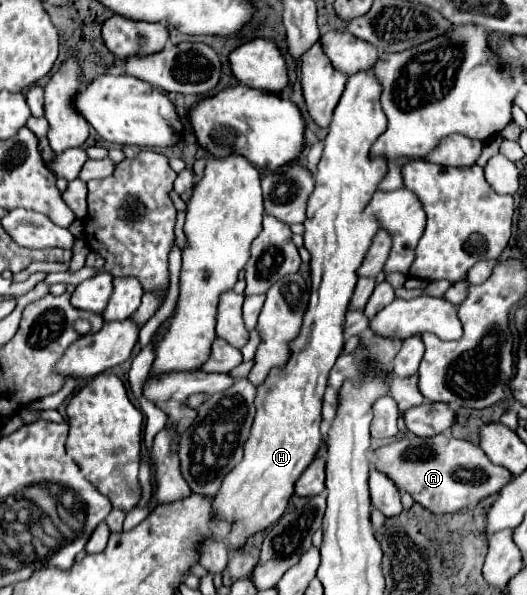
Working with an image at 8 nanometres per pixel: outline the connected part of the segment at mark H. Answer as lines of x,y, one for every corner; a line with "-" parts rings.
373,69
353,73
349,75
349,85
345,87
345,93
335,107
333,121
329,125
329,133
325,139
325,149
321,155
321,161
317,165
315,175
315,191
309,197
307,203
307,221
305,221
305,249
311,253
311,297
309,297
309,309
305,311
301,333
289,341
289,359
285,365
273,367
265,379
257,387
257,415
249,433
249,441
245,443
245,455
243,461
229,473
229,477
223,479
223,485
217,493
217,499
213,501
213,511
217,519
225,517
237,517
231,533
227,535
225,543
229,549
241,547
245,539
261,529
267,529
269,525
275,525
279,517
285,513
285,507
293,495
293,485
299,479
299,475
311,465
315,459
319,447
321,447
321,397
325,395
327,387
327,375
331,367
335,365
335,359
345,347
343,337
343,323
345,313
349,309
349,301
353,297
353,289
357,283
357,265
365,259
365,253
369,251
369,241
373,241
375,233
379,231
377,217
371,213
365,213
365,205
369,203
369,197
377,191
379,183
387,175
387,161
385,157
371,157
371,145
373,141
385,133
387,117
379,105
381,97
381,83
373,77

